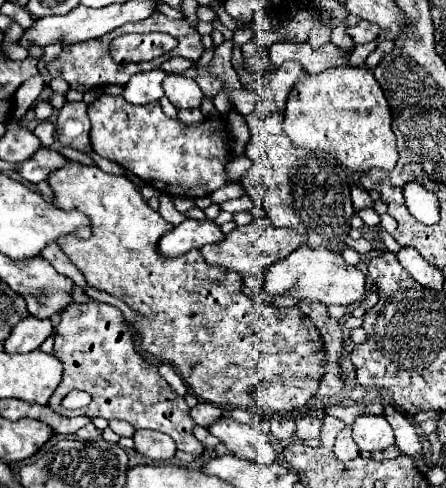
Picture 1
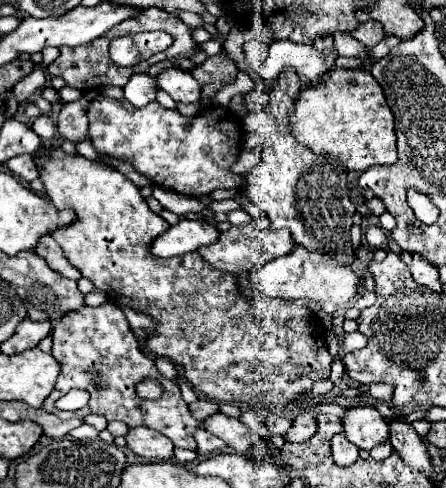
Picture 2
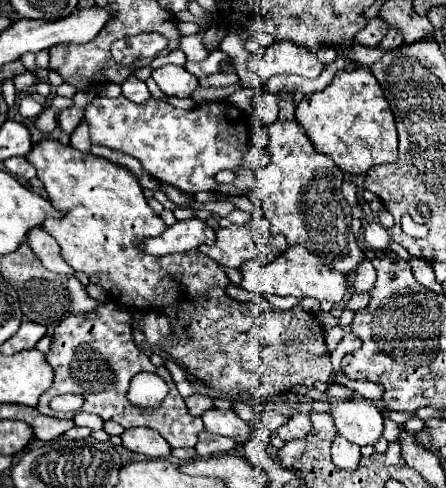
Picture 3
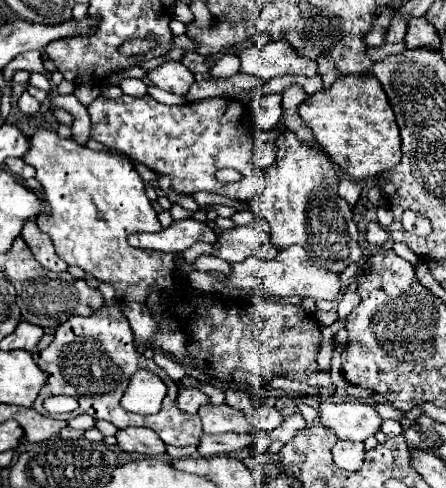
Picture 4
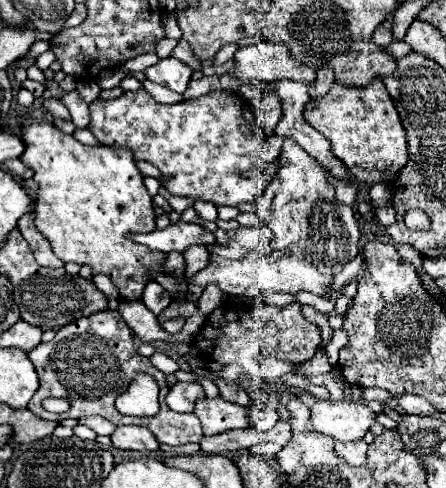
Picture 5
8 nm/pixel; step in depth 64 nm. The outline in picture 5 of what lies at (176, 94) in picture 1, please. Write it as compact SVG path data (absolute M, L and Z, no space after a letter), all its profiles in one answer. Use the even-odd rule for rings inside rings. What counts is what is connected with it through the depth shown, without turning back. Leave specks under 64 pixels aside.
M170 56L166 60L160 60L156 66L150 66L146 70L146 76L148 80L162 84L174 92L184 92L188 88L192 70L184 62Z

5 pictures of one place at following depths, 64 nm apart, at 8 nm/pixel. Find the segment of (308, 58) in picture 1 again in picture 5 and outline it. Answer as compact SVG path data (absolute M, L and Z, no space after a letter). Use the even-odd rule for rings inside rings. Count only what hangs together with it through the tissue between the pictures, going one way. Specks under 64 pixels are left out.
M259 42L246 48L238 48L234 54L236 70L230 76L244 80L272 82L280 79L314 82L316 70L292 60L292 54L282 44Z

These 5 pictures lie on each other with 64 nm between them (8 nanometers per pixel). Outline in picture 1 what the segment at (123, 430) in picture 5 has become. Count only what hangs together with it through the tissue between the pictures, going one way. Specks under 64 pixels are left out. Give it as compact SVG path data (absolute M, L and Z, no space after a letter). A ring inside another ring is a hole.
M136 430L134 442L136 450L150 460L170 460L176 454L174 440L156 430Z

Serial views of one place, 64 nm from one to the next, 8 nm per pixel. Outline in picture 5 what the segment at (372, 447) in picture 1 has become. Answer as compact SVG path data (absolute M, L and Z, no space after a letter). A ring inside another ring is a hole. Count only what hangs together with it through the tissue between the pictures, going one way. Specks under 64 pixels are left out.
M354 400L316 402L312 406L312 426L336 440L360 440L376 422L376 414L364 404Z

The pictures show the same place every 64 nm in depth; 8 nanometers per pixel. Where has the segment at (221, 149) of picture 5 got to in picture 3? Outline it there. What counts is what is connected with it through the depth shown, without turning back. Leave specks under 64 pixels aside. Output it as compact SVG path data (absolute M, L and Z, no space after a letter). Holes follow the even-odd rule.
M96 96L86 106L86 124L90 128L90 138L94 146L106 146L106 148L130 154L142 164L144 172L148 172L160 184L170 184L190 196L198 192L222 192L228 196L242 196L256 188L254 172L242 168L242 154L248 150L252 128L250 124L240 124L240 118L242 118L240 110L234 108L228 100L200 104L194 110L178 110L170 106L168 102L162 102L156 98L150 98L138 106L130 102L126 96L118 96L118 98ZM218 170L232 170L236 174L236 180L230 184L218 184L214 178Z

